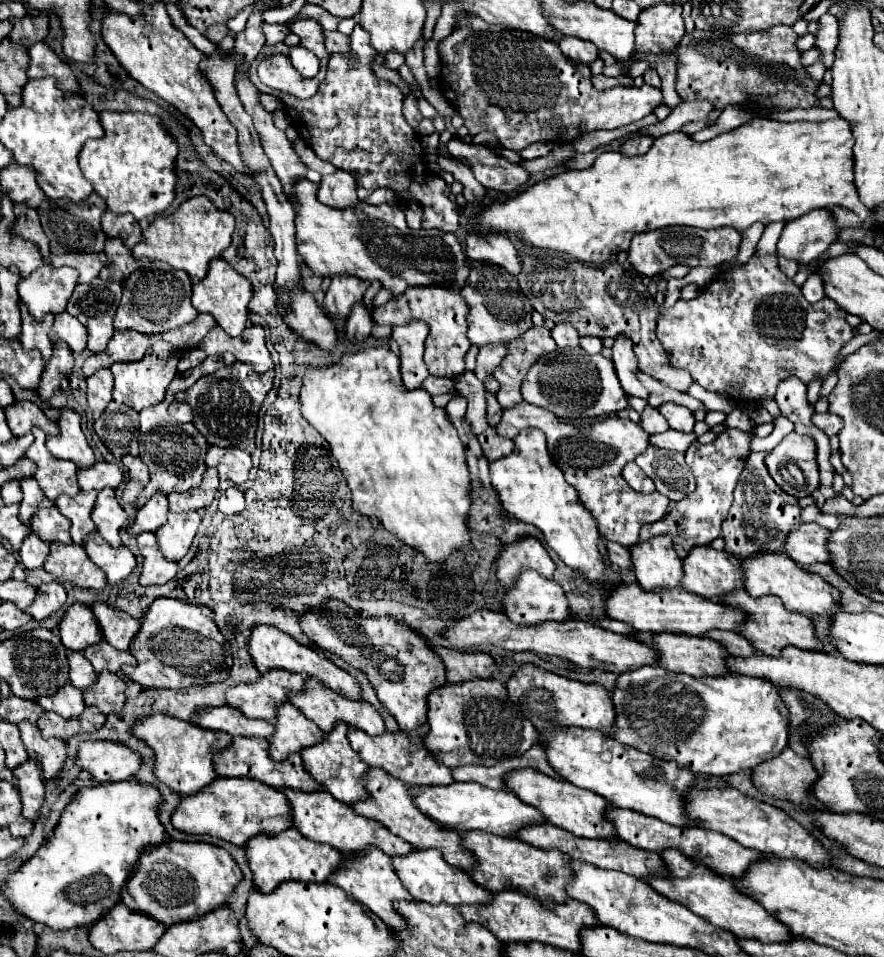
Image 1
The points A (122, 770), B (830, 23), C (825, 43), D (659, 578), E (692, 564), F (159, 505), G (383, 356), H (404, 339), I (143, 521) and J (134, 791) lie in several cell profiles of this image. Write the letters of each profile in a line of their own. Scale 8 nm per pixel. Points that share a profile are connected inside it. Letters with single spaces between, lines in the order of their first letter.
A
B C
D
E
F I
G
H
J

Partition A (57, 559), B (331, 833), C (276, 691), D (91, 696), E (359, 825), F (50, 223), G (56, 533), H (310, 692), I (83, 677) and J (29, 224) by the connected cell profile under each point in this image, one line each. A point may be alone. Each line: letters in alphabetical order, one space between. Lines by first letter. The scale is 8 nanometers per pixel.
A
B E
C
D
F
G
H
I
J

